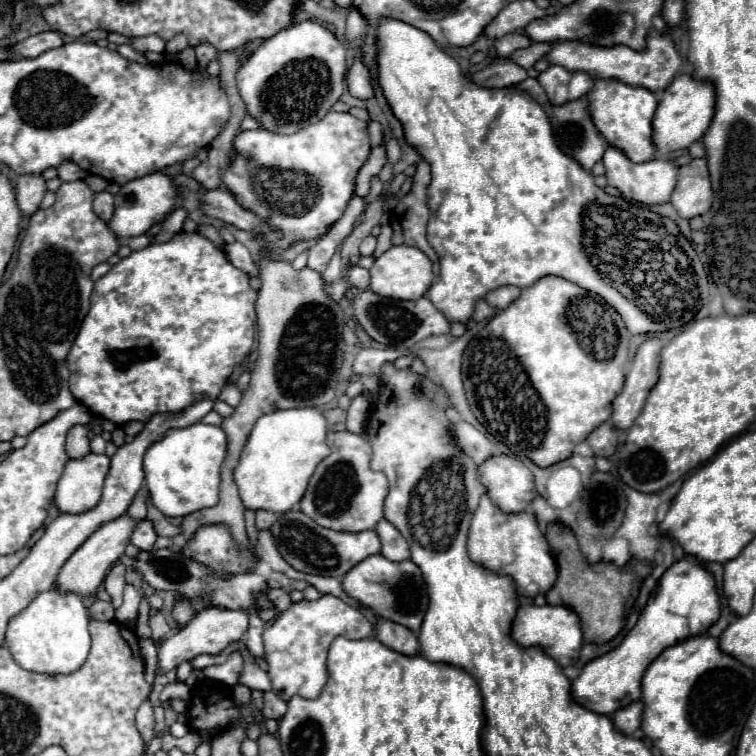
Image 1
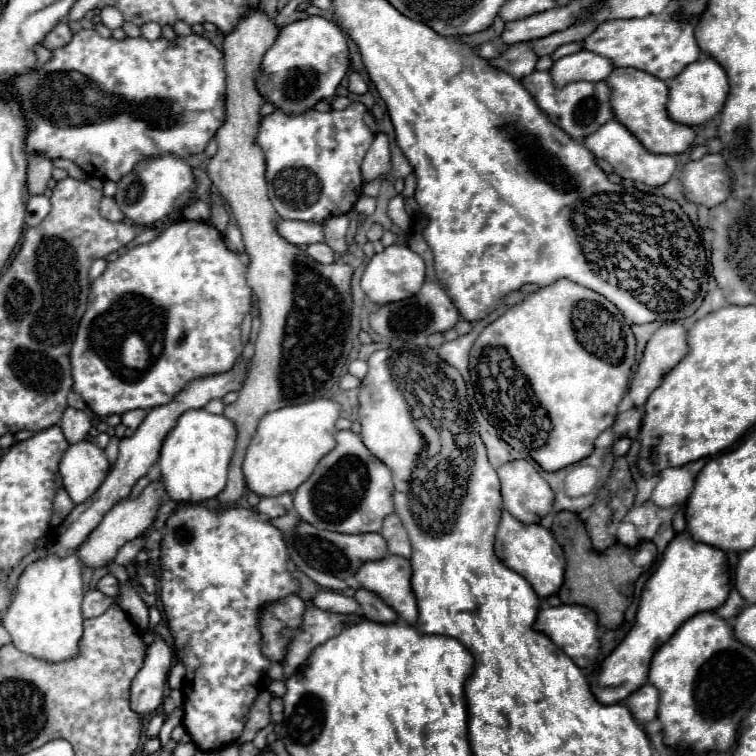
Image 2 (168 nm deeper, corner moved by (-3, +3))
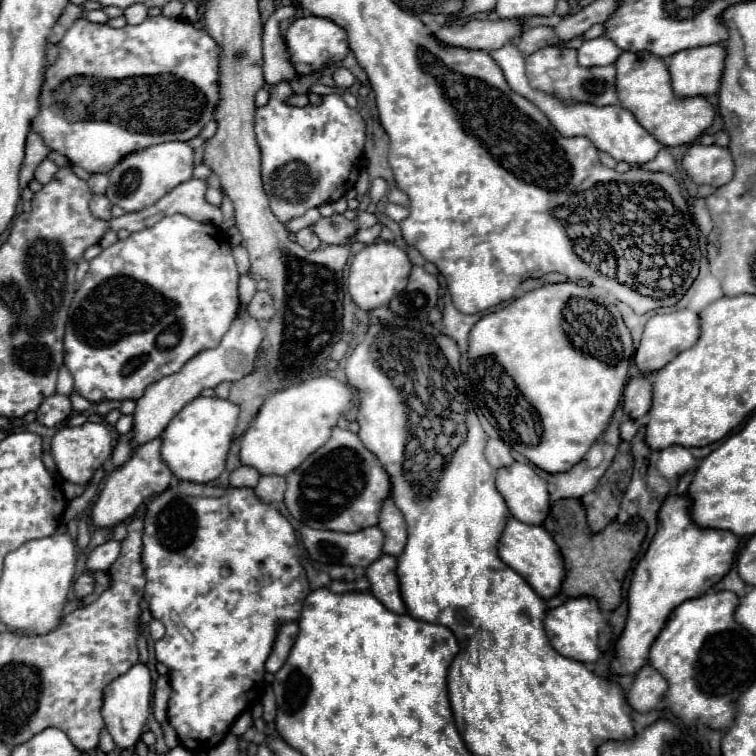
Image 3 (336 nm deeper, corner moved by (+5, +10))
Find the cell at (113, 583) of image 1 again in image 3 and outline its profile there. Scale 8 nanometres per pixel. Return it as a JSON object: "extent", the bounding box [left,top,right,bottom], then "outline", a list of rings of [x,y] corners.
{"extent":[73,573,95,599],"outline":[[[83,573],[81,577],[77,577],[77,581],[73,585],[73,595],[77,599],[81,599],[81,597],[85,597],[85,595],[89,595],[93,591],[93,585],[95,585],[93,575],[91,573]]]}

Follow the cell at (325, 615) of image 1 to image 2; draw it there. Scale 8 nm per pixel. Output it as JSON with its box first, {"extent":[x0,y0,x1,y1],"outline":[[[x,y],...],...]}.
{"extent":[267,606,361,696],"outline":[[[317,606],[305,608],[303,620],[301,620],[301,626],[299,626],[299,628],[283,628],[283,630],[281,630],[281,636],[287,640],[285,656],[283,656],[283,662],[281,662],[281,666],[283,666],[283,678],[271,682],[271,686],[269,686],[267,690],[269,690],[273,696],[283,696],[283,694],[287,692],[285,682],[287,682],[291,676],[295,676],[295,674],[299,672],[299,668],[307,662],[307,658],[309,658],[309,654],[313,652],[313,648],[321,646],[321,644],[327,642],[329,638],[337,636],[345,626],[355,624],[355,622],[359,622],[359,620],[361,620],[361,618],[359,618],[357,614],[339,614],[339,612],[331,612],[331,610],[321,610],[321,608],[317,608]]]}

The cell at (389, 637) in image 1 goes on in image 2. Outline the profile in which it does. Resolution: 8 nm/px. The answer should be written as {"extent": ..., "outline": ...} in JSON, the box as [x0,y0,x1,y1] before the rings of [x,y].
{"extent":[355,588,399,624],"outline":[[[363,588],[357,590],[355,594],[355,600],[359,602],[361,610],[363,610],[363,616],[371,622],[379,622],[379,624],[395,624],[399,618],[397,614],[379,598],[375,596],[373,592],[367,592]]]}

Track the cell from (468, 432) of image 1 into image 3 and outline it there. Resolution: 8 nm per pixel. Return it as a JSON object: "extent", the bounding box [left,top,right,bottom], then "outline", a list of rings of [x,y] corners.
{"extent":[485,439,513,469],"outline":[[[489,439],[489,441],[487,441],[485,457],[487,457],[487,461],[491,463],[491,467],[495,467],[495,469],[509,467],[509,465],[513,463],[511,449],[509,449],[509,445],[507,445],[505,441],[501,441],[501,439]]]}

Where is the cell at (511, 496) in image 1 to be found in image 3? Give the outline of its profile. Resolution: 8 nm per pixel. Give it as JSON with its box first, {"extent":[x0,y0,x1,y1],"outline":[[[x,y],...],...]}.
{"extent":[497,463,549,525],"outline":[[[513,463],[497,471],[497,491],[505,497],[511,515],[529,525],[541,525],[549,513],[547,481],[531,465]]]}

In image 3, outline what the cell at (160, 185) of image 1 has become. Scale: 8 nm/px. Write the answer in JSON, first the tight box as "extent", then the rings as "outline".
{"extent":[107,141,193,211],"outline":[[[169,141],[151,145],[147,149],[127,155],[123,161],[115,165],[115,169],[109,173],[111,185],[107,189],[107,199],[113,205],[119,205],[123,211],[141,211],[157,203],[165,193],[169,193],[177,185],[189,181],[191,175],[193,175],[193,149],[187,143]]]}

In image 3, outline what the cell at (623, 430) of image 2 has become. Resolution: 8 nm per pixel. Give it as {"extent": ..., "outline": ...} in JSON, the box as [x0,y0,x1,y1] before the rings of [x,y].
{"extent":[623,373,651,419],"outline":[[[639,373],[629,381],[623,393],[623,411],[631,419],[641,419],[651,409],[651,377],[645,373]]]}

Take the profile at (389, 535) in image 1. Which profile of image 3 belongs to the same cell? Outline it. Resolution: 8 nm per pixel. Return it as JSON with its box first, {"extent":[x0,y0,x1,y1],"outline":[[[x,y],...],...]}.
{"extent":[379,497,407,555],"outline":[[[389,497],[381,509],[379,517],[379,529],[385,533],[383,553],[387,555],[399,555],[407,541],[407,523],[403,519],[403,513],[395,507],[393,499]]]}

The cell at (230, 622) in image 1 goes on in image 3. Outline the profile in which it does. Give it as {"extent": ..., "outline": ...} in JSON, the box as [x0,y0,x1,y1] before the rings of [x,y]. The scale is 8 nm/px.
{"extent":[101,663,151,751],"outline":[[[139,663],[133,665],[133,669],[129,669],[129,673],[117,677],[115,681],[111,681],[105,687],[101,715],[103,715],[107,731],[111,733],[113,741],[119,749],[135,751],[135,747],[141,739],[143,727],[147,723],[147,717],[149,717],[149,705],[151,705],[151,675],[145,665],[139,665]]]}

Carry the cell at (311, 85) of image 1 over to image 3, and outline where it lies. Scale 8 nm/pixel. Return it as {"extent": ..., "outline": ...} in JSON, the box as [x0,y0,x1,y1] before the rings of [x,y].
{"extent":[285,15,349,75],"outline":[[[315,15],[295,19],[287,31],[285,43],[287,43],[287,49],[293,57],[293,65],[299,75],[309,75],[313,71],[325,69],[325,67],[341,61],[349,53],[347,31],[343,27],[339,27],[337,23],[333,23],[325,17],[315,17]]]}

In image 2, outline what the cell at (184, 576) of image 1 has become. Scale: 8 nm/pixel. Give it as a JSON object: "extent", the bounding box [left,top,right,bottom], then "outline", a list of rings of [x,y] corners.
{"extent":[259,594,305,662],"outline":[[[289,594],[281,600],[275,600],[261,608],[259,612],[259,632],[261,632],[261,652],[265,658],[281,662],[285,640],[281,638],[283,628],[297,628],[301,622],[301,614],[305,610],[305,602],[297,594]]]}

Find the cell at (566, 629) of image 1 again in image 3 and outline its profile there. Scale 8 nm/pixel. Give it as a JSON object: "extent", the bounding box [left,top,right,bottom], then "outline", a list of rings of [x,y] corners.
{"extent":[545,597,611,663],"outline":[[[593,597],[569,599],[561,607],[549,611],[547,613],[547,619],[545,619],[545,629],[547,629],[547,635],[549,635],[551,645],[561,655],[565,655],[569,659],[575,659],[575,661],[581,661],[581,663],[595,663],[603,655],[601,635],[607,633],[605,637],[609,637],[609,633],[611,633],[611,627],[603,619],[603,613],[599,609],[599,603]]]}

